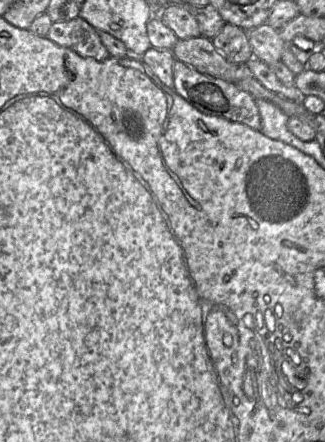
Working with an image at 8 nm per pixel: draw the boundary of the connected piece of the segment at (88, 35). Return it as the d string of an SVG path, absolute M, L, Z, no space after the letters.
M79 16L69 21L53 22L46 37L83 57L105 60L110 56L97 30Z

